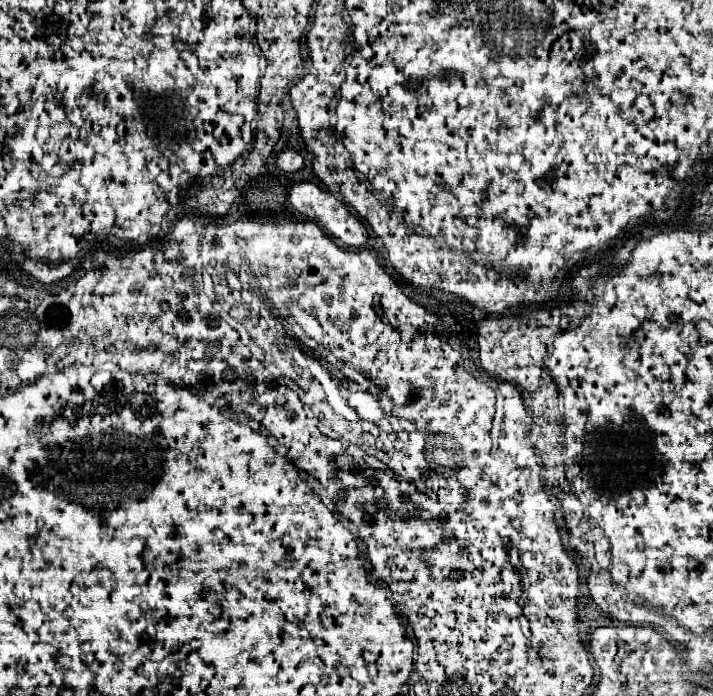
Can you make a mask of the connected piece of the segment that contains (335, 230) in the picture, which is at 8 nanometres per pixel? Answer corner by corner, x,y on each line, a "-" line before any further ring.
299,182
291,188
291,204
297,212
319,224
329,236
343,242
347,248
363,246
369,238
367,228
351,216
349,208
331,192
321,190
313,182

